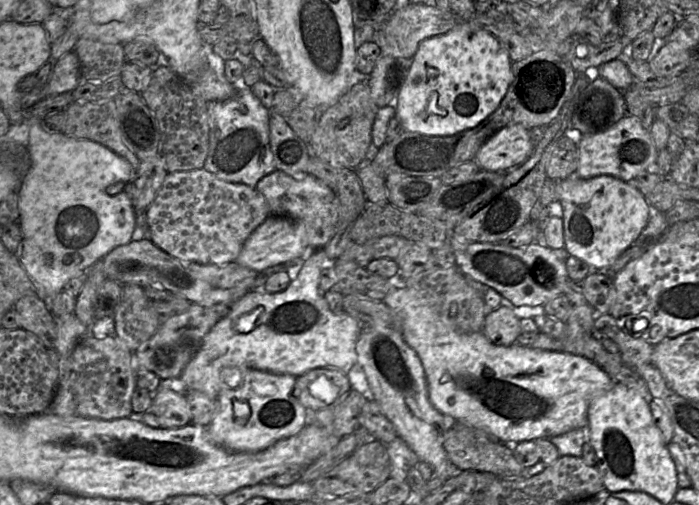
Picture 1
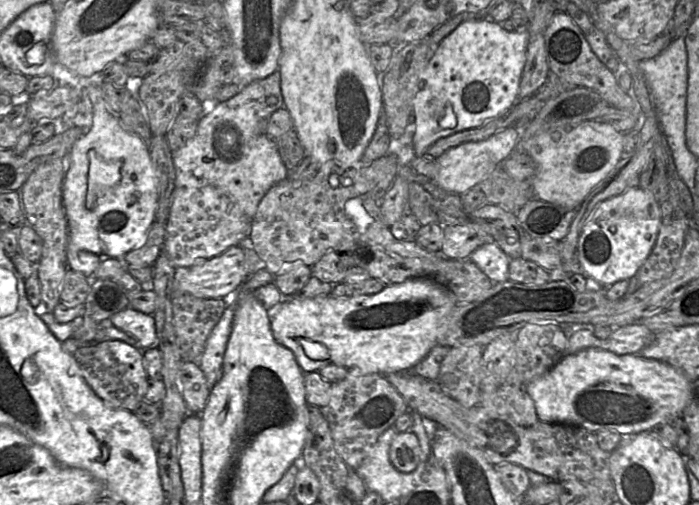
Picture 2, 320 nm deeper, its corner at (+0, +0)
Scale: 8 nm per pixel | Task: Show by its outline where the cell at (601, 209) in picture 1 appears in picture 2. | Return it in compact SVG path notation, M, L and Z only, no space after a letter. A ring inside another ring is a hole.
M641 187L600 202L586 221L577 243L578 261L583 274L607 288L621 280L630 280L651 253L662 222L660 205Z

